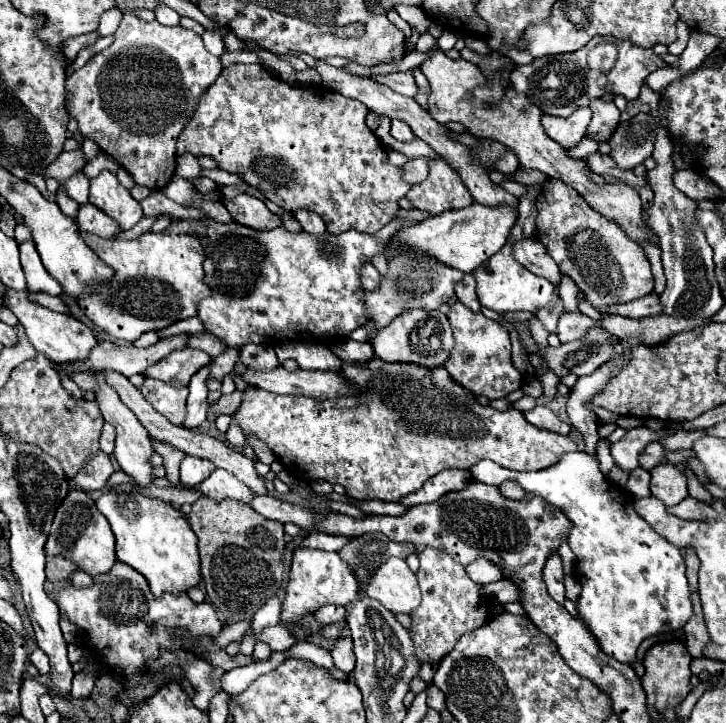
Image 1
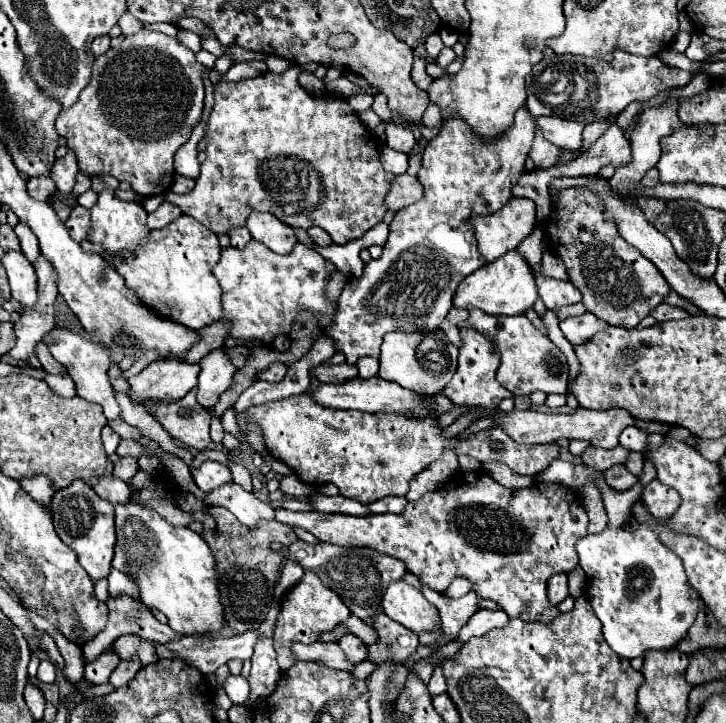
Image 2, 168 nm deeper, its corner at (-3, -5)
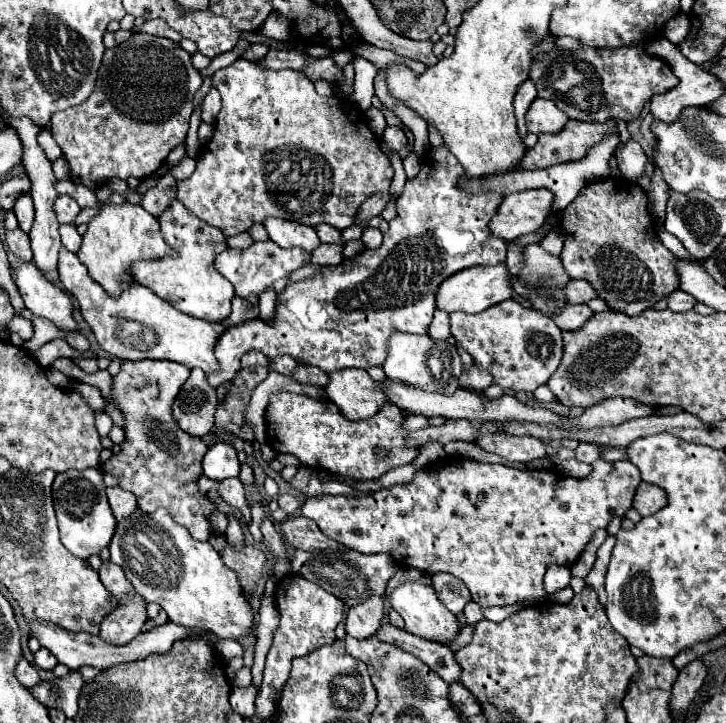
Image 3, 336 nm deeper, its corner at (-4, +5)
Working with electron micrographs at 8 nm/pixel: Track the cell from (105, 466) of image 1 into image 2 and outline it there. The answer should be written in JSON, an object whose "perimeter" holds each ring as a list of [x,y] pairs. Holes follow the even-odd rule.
{"perimeter":[[[102,477],[96,485],[94,485],[94,491],[102,497],[102,499],[106,499],[106,501],[110,501],[112,505],[118,505],[118,503],[128,503],[130,501],[130,495],[132,495],[132,489],[124,483],[124,481],[120,481],[120,479],[116,479],[116,477]]]}

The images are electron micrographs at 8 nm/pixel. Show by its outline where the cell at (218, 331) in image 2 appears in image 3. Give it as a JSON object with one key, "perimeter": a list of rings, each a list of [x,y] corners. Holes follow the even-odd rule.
{"perimeter":[[[233,297],[233,311],[227,319],[221,321],[221,325],[225,329],[233,327],[233,325],[241,325],[245,321],[251,321],[251,319],[257,319],[259,317],[259,303],[257,303],[257,297],[247,297],[247,299],[241,299],[241,297]]]}

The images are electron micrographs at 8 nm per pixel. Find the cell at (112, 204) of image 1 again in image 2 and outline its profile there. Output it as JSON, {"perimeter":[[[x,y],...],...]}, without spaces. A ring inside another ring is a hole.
{"perimeter":[[[104,189],[98,195],[98,203],[90,209],[90,215],[92,215],[90,217],[90,223],[92,223],[90,231],[92,233],[88,233],[88,241],[102,245],[102,249],[108,255],[116,255],[122,249],[134,251],[138,245],[144,245],[148,241],[150,229],[146,225],[146,211],[144,211],[144,207],[140,203],[126,203],[126,201],[116,199],[112,189]]]}

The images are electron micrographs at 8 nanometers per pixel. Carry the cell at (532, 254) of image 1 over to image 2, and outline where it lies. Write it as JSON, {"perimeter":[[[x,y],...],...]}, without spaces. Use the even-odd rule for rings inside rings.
{"perimeter":[[[540,269],[536,271],[536,285],[538,285],[538,293],[548,309],[558,309],[558,307],[574,305],[574,303],[582,301],[580,291],[570,281],[546,279],[540,275]]]}

